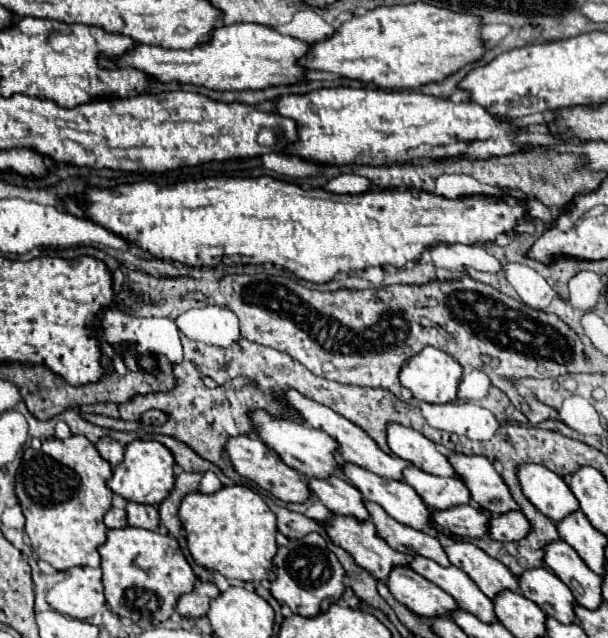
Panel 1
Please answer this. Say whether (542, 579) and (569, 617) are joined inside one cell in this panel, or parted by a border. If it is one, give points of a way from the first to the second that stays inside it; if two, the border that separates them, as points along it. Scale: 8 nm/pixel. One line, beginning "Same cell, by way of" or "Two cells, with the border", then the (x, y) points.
Same cell, by way of (557, 595)

